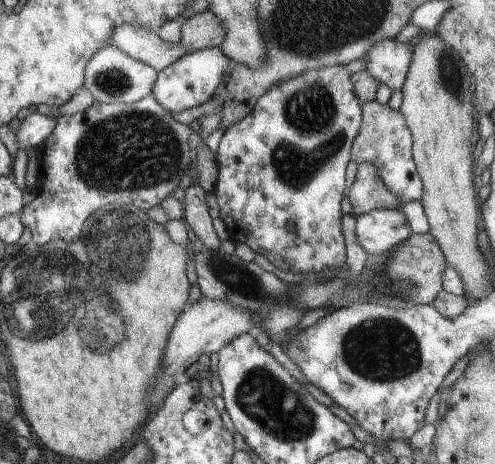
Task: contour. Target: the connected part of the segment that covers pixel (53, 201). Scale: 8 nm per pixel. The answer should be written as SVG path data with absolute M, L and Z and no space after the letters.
M146 95L140 100L133 103L99 103L94 101L86 110L77 112L70 116L60 115L56 118L57 123L53 128L53 131L43 140L38 149L38 166L36 181L33 193L30 195L30 200L24 204L19 212L19 219L23 226L30 229L31 240L36 245L45 244L50 239L62 239L65 241L78 240L80 236L82 225L84 221L101 206L108 203L115 203L118 205L131 205L136 209L148 210L156 204L159 204L161 200L164 200L170 195L172 190L178 186L184 185L186 179L186 172L190 161L196 154L196 149L190 148L188 145L188 135L191 133L188 125L179 123L175 116L164 110L156 101L152 95Z

